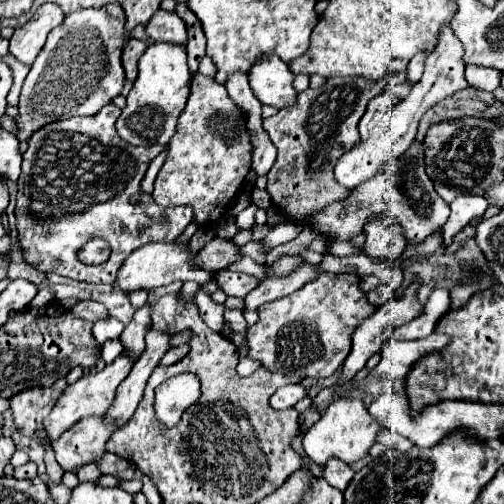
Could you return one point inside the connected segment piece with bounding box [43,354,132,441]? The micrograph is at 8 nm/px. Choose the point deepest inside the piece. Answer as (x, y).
(92, 395)

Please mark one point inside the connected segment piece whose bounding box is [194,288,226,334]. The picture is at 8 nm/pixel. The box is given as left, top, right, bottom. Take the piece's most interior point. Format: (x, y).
(212, 313)

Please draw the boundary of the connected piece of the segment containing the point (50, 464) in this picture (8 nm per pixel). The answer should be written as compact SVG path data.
M43 442L43 443L41 443L41 445L46 450L46 454L44 457L44 461L46 464L46 473L53 483L60 483L64 472L63 472L62 468L60 468L60 465L57 463L57 461L55 459L54 451L53 451L50 443Z

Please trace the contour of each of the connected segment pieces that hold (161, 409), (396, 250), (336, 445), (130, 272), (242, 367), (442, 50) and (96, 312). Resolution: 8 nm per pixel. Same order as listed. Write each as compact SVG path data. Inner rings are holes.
M178 374L156 388L156 416L162 424L176 426L182 412L200 398L200 380L194 374Z
M392 218L374 220L364 226L364 232L366 232L366 244L362 250L370 258L396 260L408 244L400 224Z
M336 398L328 410L322 414L322 418L304 434L302 446L310 460L314 460L318 466L324 466L330 458L338 458L344 464L352 466L360 458L364 458L370 450L370 446L376 440L376 432L380 432L380 424L370 416L366 406L358 398Z
M150 242L138 250L134 250L118 270L118 278L114 282L116 292L130 294L134 290L152 290L154 286L168 286L174 280L192 280L196 284L206 284L206 280L212 280L210 272L202 272L192 266L192 256L188 254L188 244L166 244L166 242Z
M247 356L240 358L240 364L238 364L238 374L240 374L240 376L250 376L252 372L256 372L256 370L258 370L258 366L260 366L258 361L254 361Z
M444 26L442 32L440 32L440 42L436 46L436 50L426 58L426 68L424 68L424 74L420 78L418 84L414 84L414 88L410 90L410 94L400 102L396 104L396 114L394 114L394 124L388 126L386 132L376 132L372 134L368 140L360 142L358 146L354 146L350 152L346 152L338 164L336 164L336 180L340 186L344 188L356 188L360 186L362 182L370 180L374 174L380 172L380 168L392 160L392 158L398 158L402 156L402 152L406 152L406 148L410 148L410 144L414 142L414 136L416 136L416 128L418 128L418 122L420 118L426 114L428 108L432 108L434 104L442 102L444 98L464 90L468 86L466 78L464 78L464 64L462 64L462 44L460 40L454 36L454 32L450 30L450 26Z
M82 300L80 304L76 304L72 308L72 314L78 318L84 318L84 320L90 320L90 322L98 322L100 318L108 318L108 310L102 304L92 302L92 300Z

